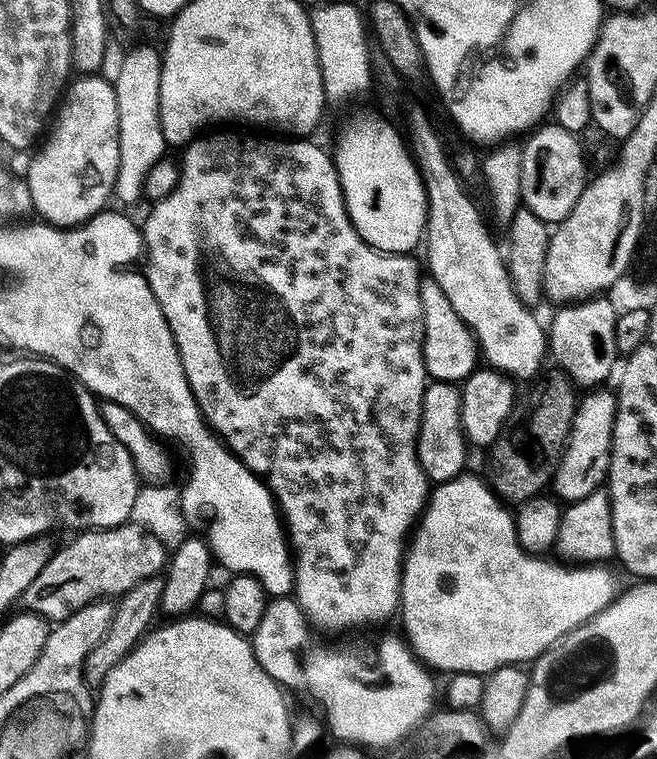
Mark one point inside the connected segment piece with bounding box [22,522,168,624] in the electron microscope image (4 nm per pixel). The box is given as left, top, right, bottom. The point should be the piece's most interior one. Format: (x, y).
(103, 563)

